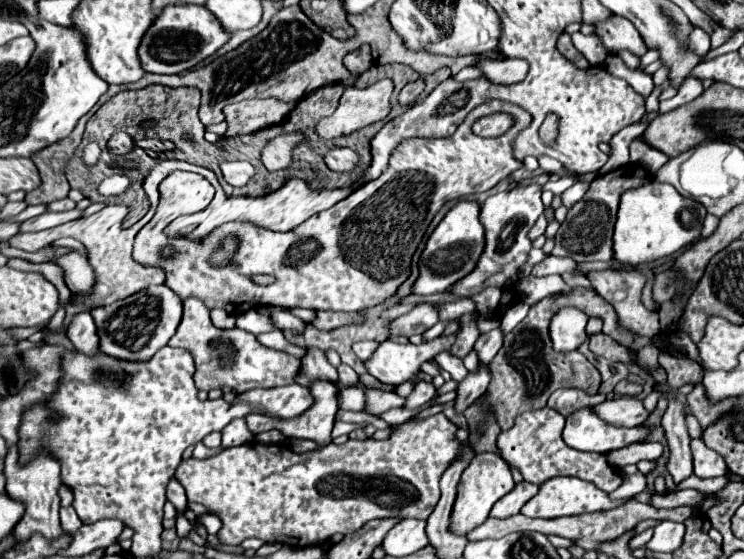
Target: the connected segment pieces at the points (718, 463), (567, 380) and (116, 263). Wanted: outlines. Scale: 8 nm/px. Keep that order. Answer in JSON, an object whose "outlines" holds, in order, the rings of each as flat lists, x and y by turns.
{"outlines":[[[692,440,692,454,694,454,694,476,716,478,728,474,724,458,718,452,706,448,702,440]],[[574,288,572,294,562,294,556,300,552,296,544,298,536,306,530,308,528,316,510,332,504,336,504,344,500,352,494,356,490,362,490,388,488,388,488,400,494,410,494,416,500,424,502,430,508,430,514,424,514,418,520,416,526,410,540,410,546,406,550,394,558,388,580,388,588,394,596,394,600,386,600,372,582,354,577,354,577,350,568,353,558,353,552,348,550,334,548,334,548,324,554,312,562,306,576,306,584,310,588,316,598,316,602,318,604,332,610,334,616,340,626,342,628,346,634,346,640,350,642,346,650,344,648,338,634,338,630,332,622,330,618,326,614,308,606,300,602,300,594,290,586,288]],[[160,160,150,170,150,174,146,176,146,182,144,182,144,188,146,188,146,194,148,194,152,206,150,206,148,214,138,224,134,224,128,230,122,228,122,222,129,209,123,205,108,205,104,210,100,210,98,214,82,216,80,220,62,224,58,228,50,228,50,230,42,230,42,232,32,232,32,234,18,232,16,236,10,238,9,245,12,248,20,248,24,251,37,251,40,248,44,248,44,246,50,246,54,240,64,238,64,236,72,236,72,238,80,240,86,246,88,260,90,260,90,264,92,264,92,268,96,272,96,284,90,290,90,298,84,298,84,302,88,302,90,306,106,306,106,304,112,304,112,302,122,300,126,296,132,296,134,292,140,292,140,290,144,290,144,288,148,288,152,284,164,284,166,276,162,274,162,270,158,270,158,268,146,268,146,266,140,266,140,264,136,264,132,260,132,244,134,244,137,233,146,226,146,222,150,222,152,214,156,212,160,180,164,180,172,170,188,170,188,172,202,174,200,166,194,166,194,164,188,164,188,162,180,162,180,160]]]}

